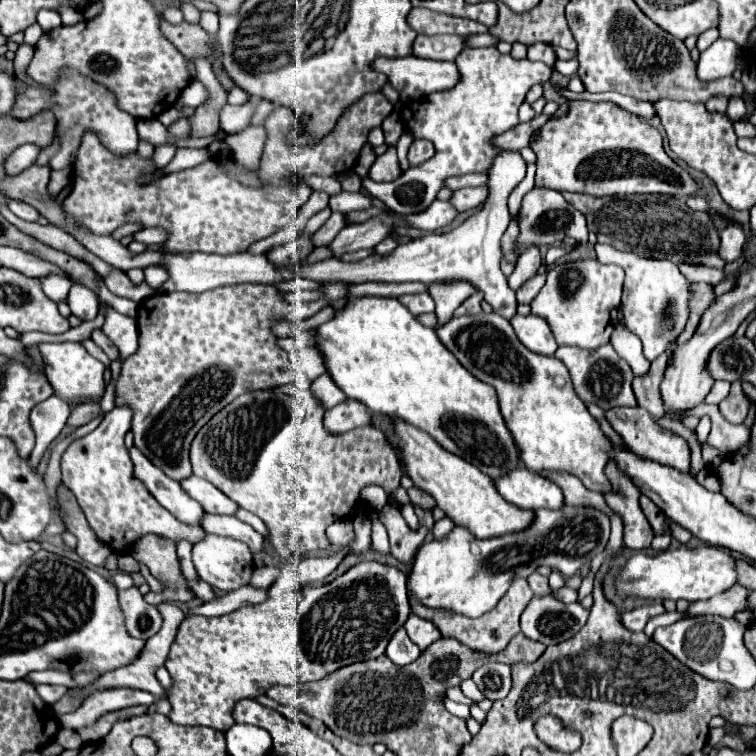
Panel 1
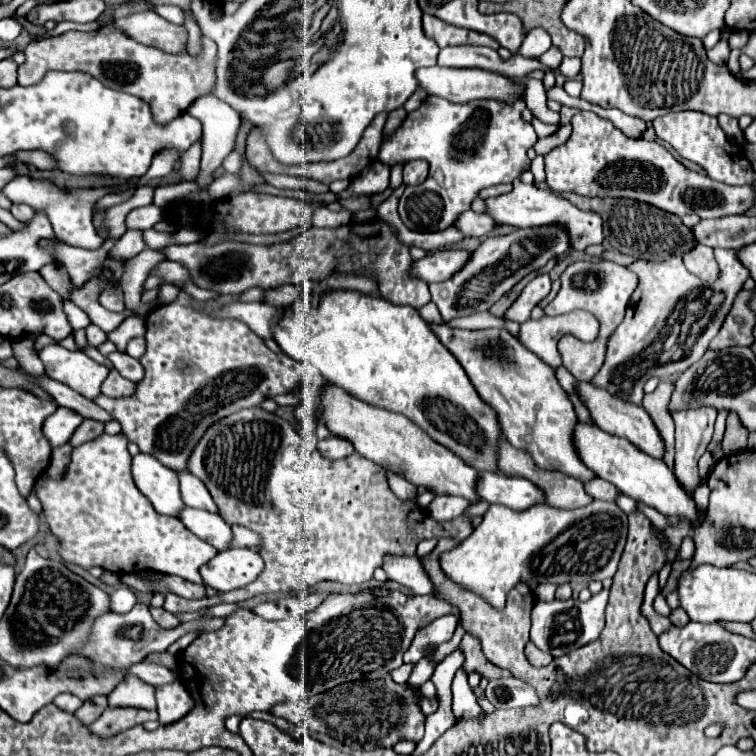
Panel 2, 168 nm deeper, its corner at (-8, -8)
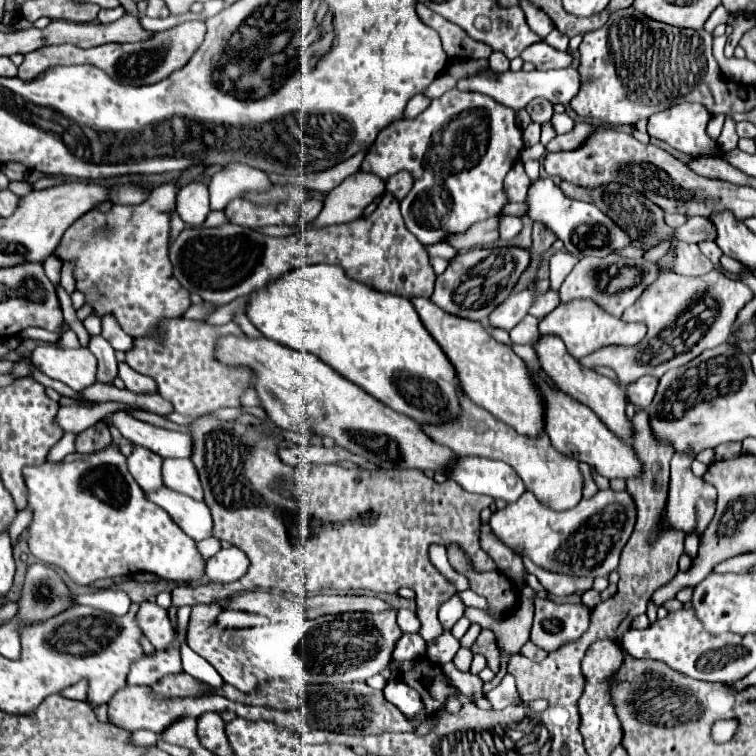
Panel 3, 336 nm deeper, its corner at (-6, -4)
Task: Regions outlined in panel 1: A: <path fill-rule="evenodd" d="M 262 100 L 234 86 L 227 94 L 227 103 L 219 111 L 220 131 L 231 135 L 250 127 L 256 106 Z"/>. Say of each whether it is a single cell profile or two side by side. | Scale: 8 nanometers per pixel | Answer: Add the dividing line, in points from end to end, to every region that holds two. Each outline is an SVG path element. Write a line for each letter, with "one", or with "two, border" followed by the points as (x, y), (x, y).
A: two, border (249, 95), (241, 104), (226, 103)

